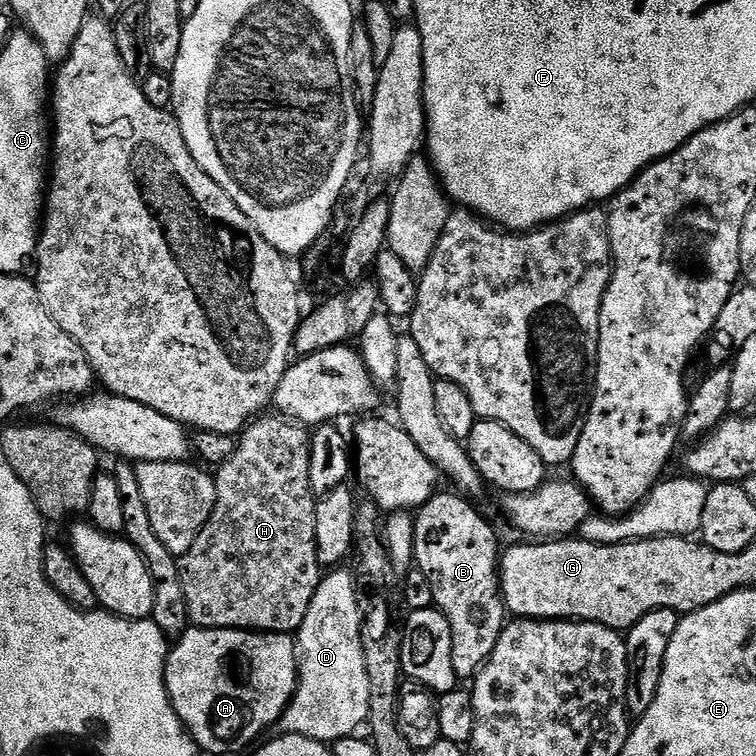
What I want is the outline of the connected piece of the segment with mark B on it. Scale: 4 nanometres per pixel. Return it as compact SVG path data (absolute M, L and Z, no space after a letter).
M441 491L439 494L431 496L425 504L422 505L420 509L415 513L414 523L416 529L414 530L414 564L419 571L422 571L426 574L426 578L430 578L430 586L434 590L434 605L439 608L440 612L447 620L450 622L450 638L452 639L452 657L454 658L454 670L456 671L457 677L464 678L464 676L468 676L468 678L475 677L476 673L480 671L481 668L484 667L485 662L490 658L490 654L494 654L494 646L498 646L498 638L502 634L502 630L504 629L504 625L506 623L506 609L504 606L504 598L500 595L500 558L502 555L502 544L499 544L496 541L496 532L494 529L488 525L488 520L483 516L482 513L479 512L478 509L475 508L473 501L471 499L465 498L463 495L455 494L456 496L451 496L450 493Z

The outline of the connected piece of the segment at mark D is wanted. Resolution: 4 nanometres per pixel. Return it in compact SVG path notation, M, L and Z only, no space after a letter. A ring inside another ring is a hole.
M344 570L329 571L332 573L321 579L314 602L310 602L300 631L295 633L300 681L278 725L283 735L305 736L329 746L359 733L370 710L370 674L364 657L366 620L360 617L362 596L355 575L340 571Z

